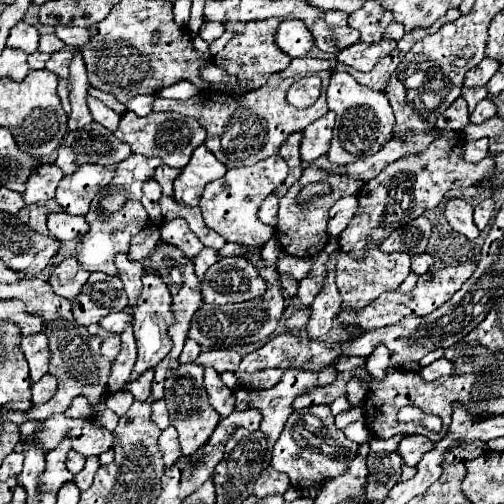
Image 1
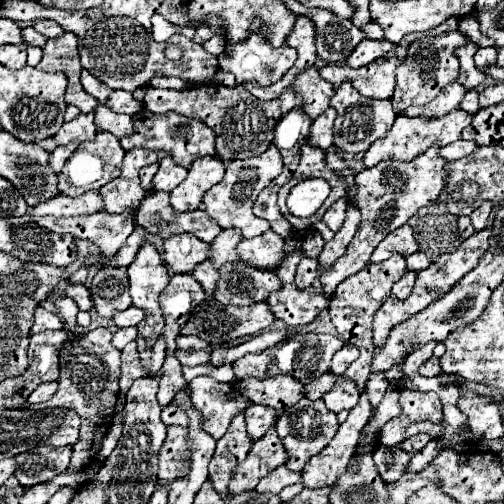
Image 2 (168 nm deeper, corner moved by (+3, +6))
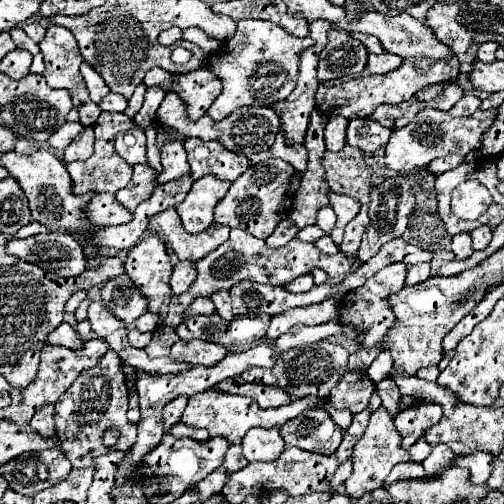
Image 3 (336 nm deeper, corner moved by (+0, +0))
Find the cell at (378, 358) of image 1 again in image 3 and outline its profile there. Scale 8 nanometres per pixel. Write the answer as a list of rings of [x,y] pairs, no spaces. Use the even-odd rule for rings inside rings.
[[[385,408],[375,410],[373,416],[371,416],[371,420],[369,420],[369,426],[367,426],[363,438],[357,442],[357,446],[353,450],[353,472],[345,480],[347,494],[351,498],[361,498],[363,494],[367,494],[371,490],[381,488],[383,480],[387,478],[387,474],[391,472],[391,468],[395,464],[399,464],[399,462],[409,462],[409,460],[411,460],[411,456],[409,456],[407,450],[401,448],[401,436],[395,430],[393,418],[387,414]]]

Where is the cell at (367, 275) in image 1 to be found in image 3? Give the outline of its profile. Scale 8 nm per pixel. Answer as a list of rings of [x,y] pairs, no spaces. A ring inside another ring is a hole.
[[[391,264],[385,266],[383,270],[379,270],[375,276],[371,276],[363,286],[359,286],[359,290],[353,290],[351,294],[347,294],[341,302],[341,320],[345,324],[351,324],[355,328],[359,328],[361,332],[365,332],[365,340],[361,342],[361,348],[373,348],[381,342],[381,338],[385,336],[385,332],[389,330],[389,326],[393,324],[395,316],[391,314],[391,306],[389,306],[389,296],[399,292],[405,286],[405,272],[407,266],[405,264]]]

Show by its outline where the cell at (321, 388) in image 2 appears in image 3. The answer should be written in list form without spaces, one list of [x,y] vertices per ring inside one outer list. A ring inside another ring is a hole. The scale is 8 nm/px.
[[[201,392],[189,398],[189,404],[181,416],[181,422],[187,426],[195,426],[195,428],[205,428],[209,430],[211,436],[223,436],[227,438],[231,444],[239,444],[243,440],[243,436],[247,434],[247,430],[251,428],[269,428],[269,426],[283,426],[285,422],[289,422],[291,418],[297,418],[303,410],[313,408],[317,402],[315,396],[307,396],[301,400],[295,400],[287,406],[279,406],[279,408],[267,408],[261,410],[259,406],[255,406],[255,401],[251,398],[243,398],[243,396],[235,396],[235,394],[221,394],[221,392]]]

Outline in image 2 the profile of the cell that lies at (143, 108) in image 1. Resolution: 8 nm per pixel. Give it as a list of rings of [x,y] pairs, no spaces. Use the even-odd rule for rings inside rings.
[[[114,90],[112,96],[108,98],[106,106],[110,106],[114,112],[122,112],[122,114],[136,114],[144,108],[144,104],[140,100],[136,100],[130,92],[124,90]]]

